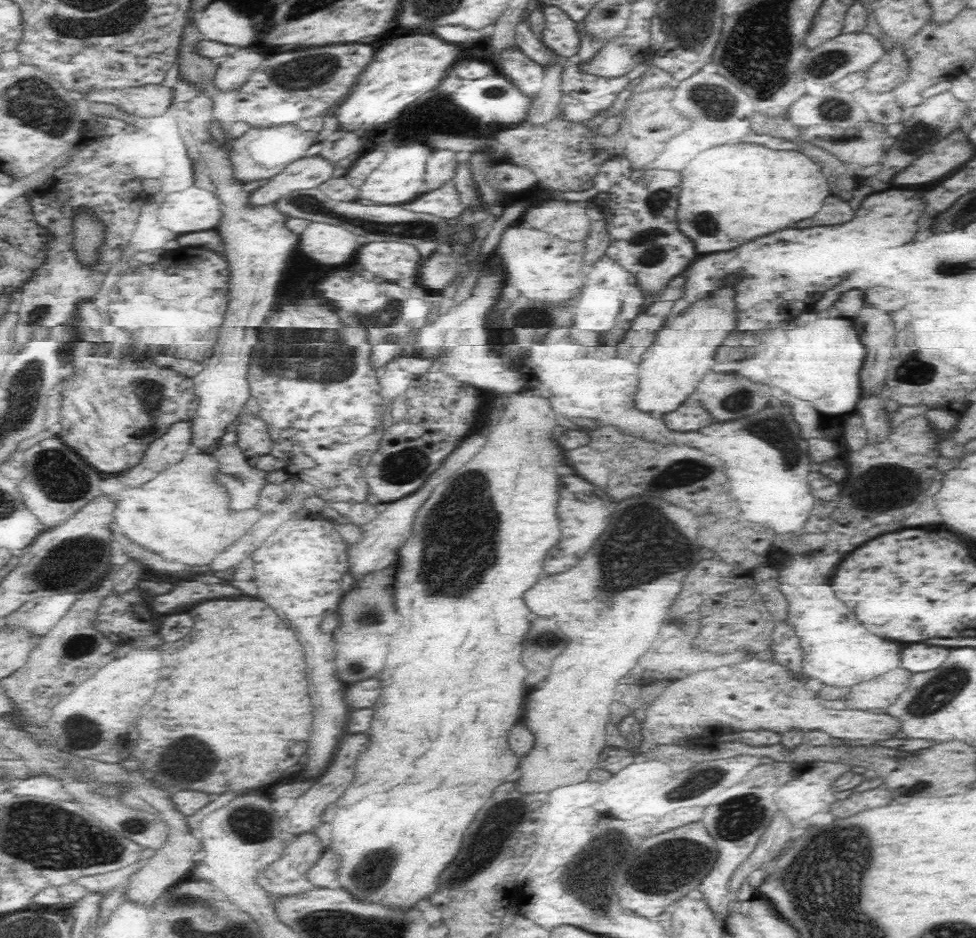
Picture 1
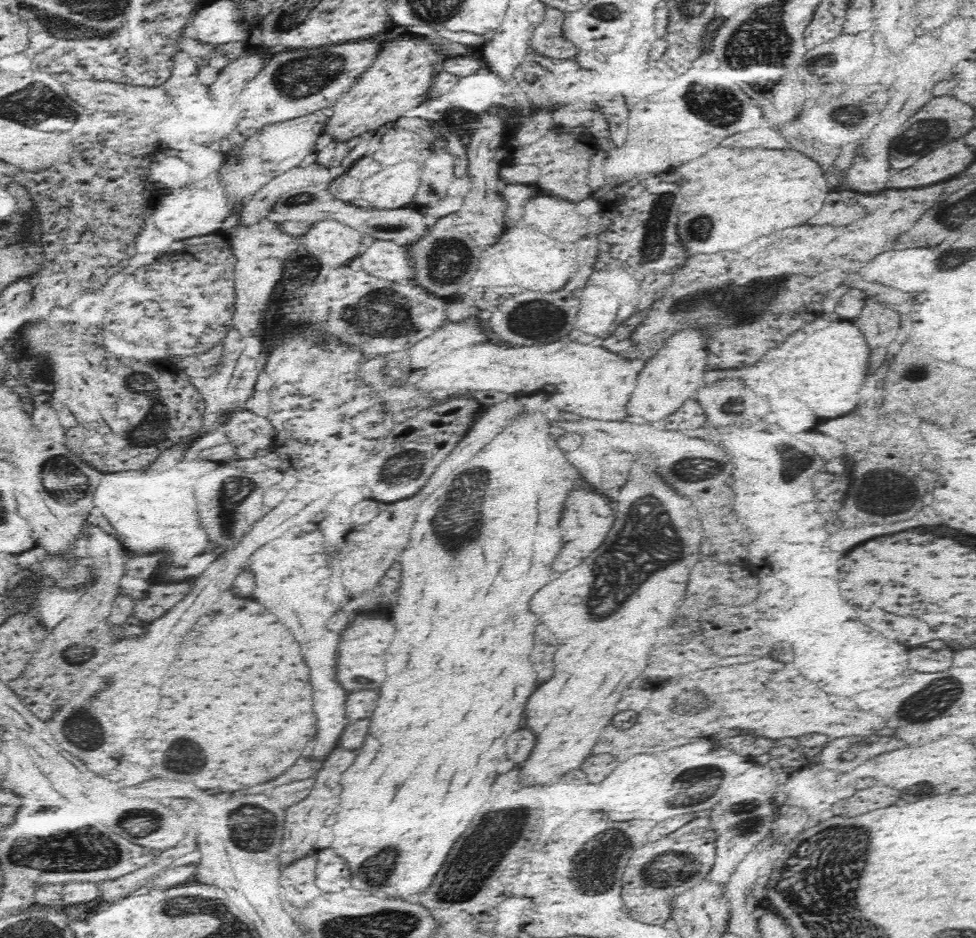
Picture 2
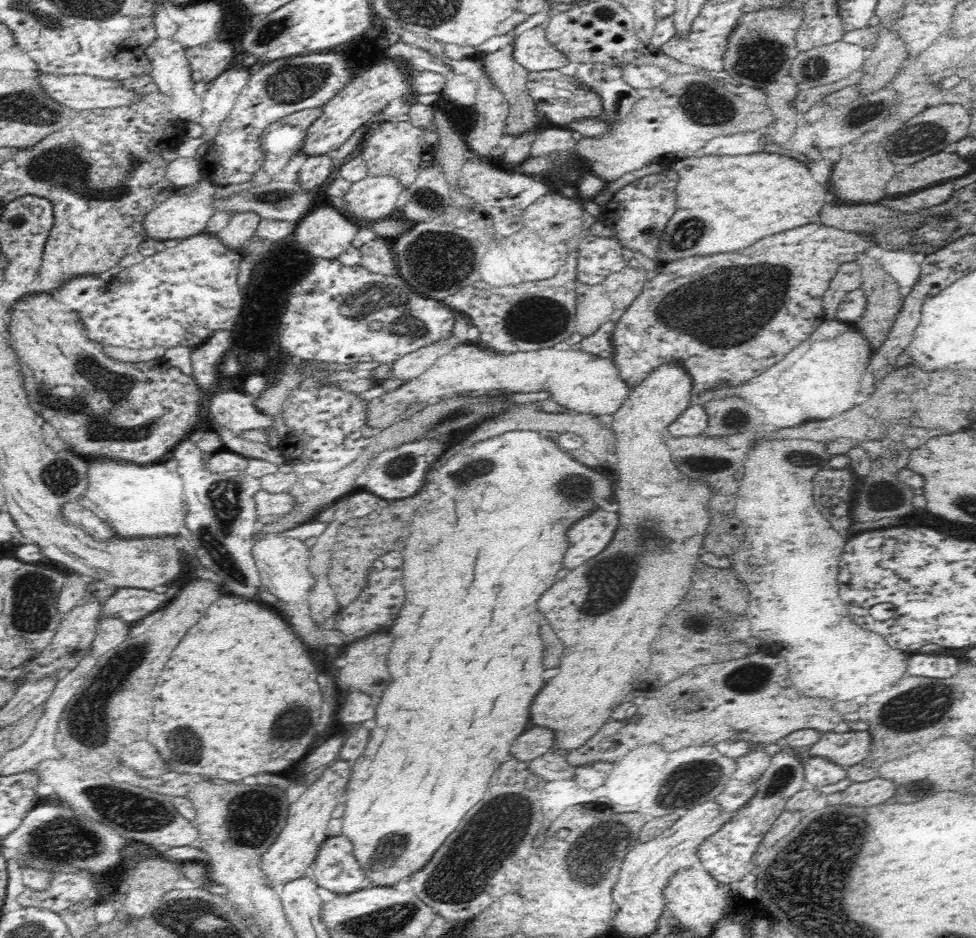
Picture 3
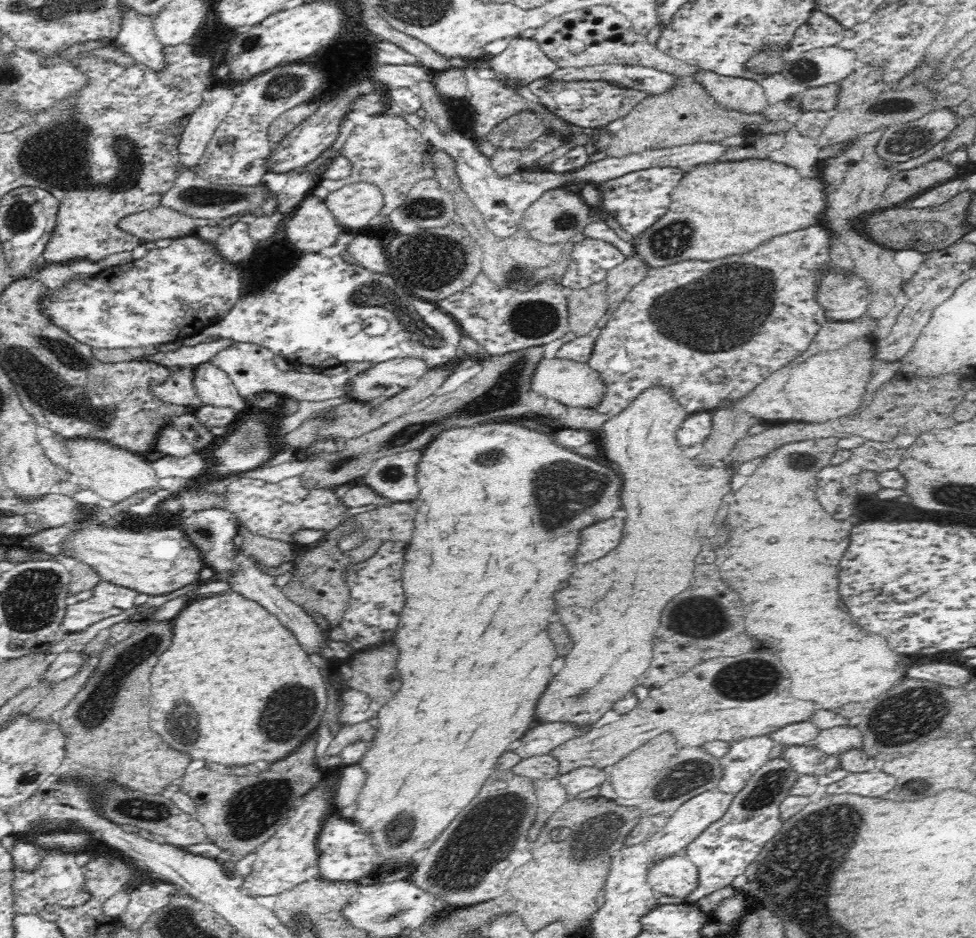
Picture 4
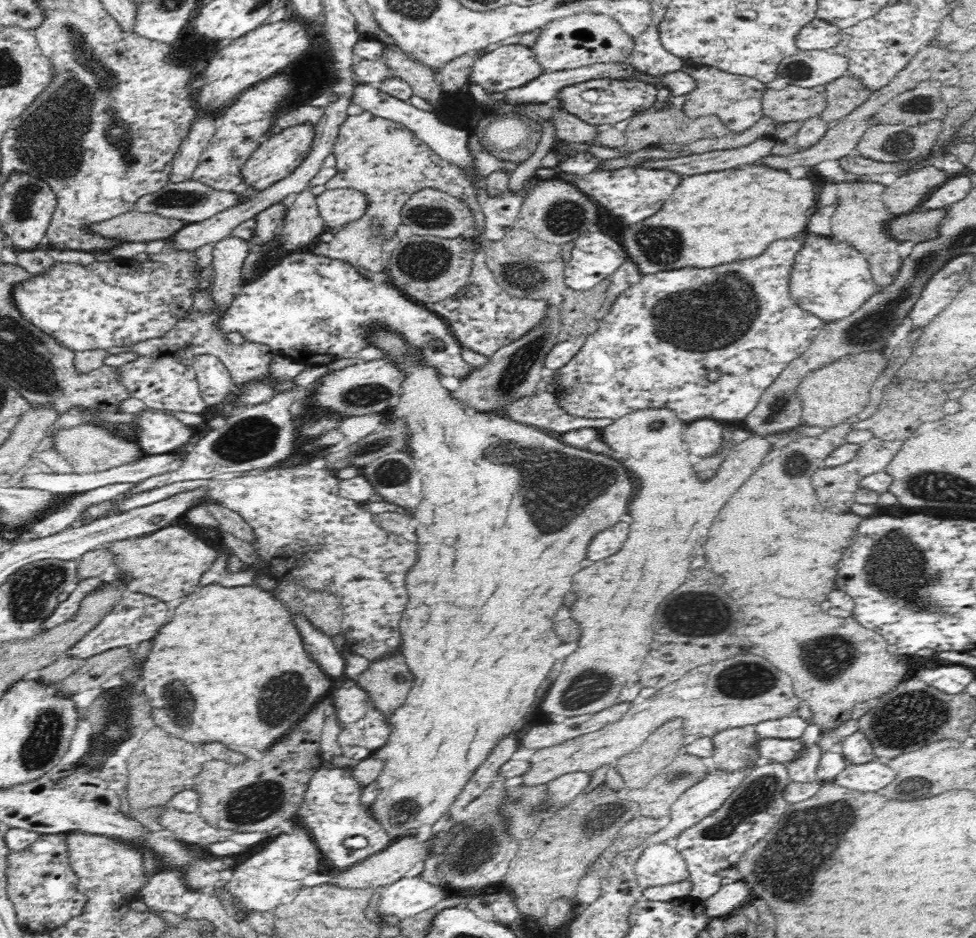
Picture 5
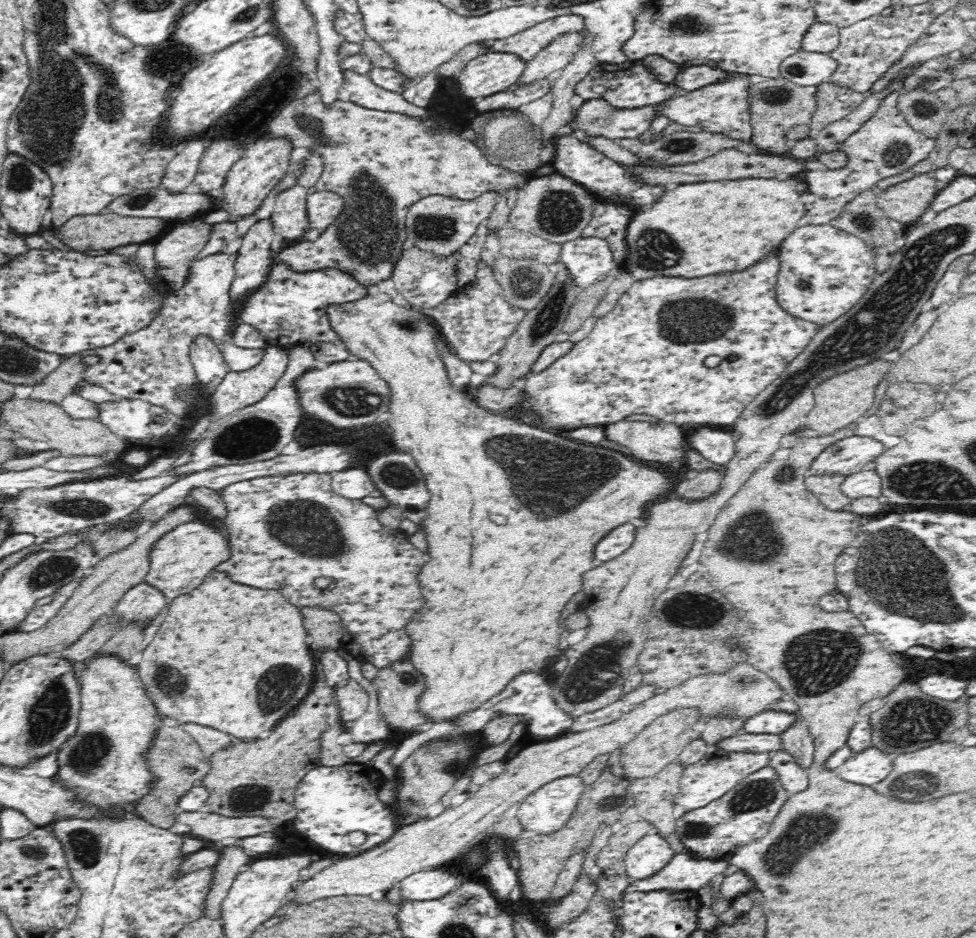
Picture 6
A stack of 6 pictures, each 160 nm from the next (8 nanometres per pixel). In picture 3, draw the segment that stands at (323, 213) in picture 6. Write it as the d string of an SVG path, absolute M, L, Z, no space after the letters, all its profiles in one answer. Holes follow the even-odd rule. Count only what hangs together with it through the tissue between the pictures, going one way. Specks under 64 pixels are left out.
M367 176L358 182L348 183L346 194L341 199L341 210L354 220L382 220L390 214L397 214L396 200L406 186L395 176Z

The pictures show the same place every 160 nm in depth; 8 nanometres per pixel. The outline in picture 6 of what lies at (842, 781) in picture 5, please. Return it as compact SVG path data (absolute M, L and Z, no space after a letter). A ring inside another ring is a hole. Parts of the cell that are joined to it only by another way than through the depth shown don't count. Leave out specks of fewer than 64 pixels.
M872 746L853 755L835 771L836 775L850 784L874 787L892 772L894 756Z

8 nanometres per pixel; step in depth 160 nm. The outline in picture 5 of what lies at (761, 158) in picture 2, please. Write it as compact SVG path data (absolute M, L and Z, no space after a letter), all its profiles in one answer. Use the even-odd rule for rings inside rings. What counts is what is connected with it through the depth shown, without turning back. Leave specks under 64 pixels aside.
M750 164L738 170L687 176L680 181L658 213L629 226L622 234L627 256L638 265L639 271L644 275L686 266L712 268L718 264L728 264L734 260L754 258L762 254L770 242L780 238L792 238L798 232L806 230L806 210L817 204L817 198L814 200L814 196L819 195L816 192L816 184L807 177L794 180L788 172L772 170L762 164Z

